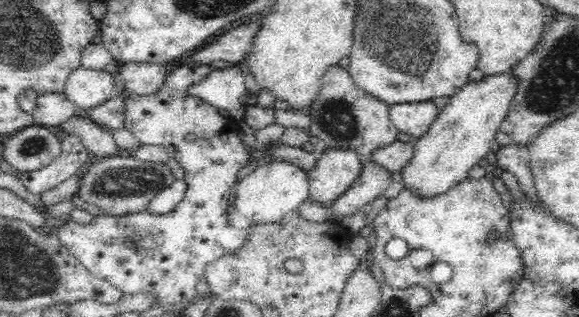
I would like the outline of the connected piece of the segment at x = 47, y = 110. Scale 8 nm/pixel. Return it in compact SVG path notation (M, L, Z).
M63 92L39 94L32 111L33 125L59 125L75 116L77 107Z

